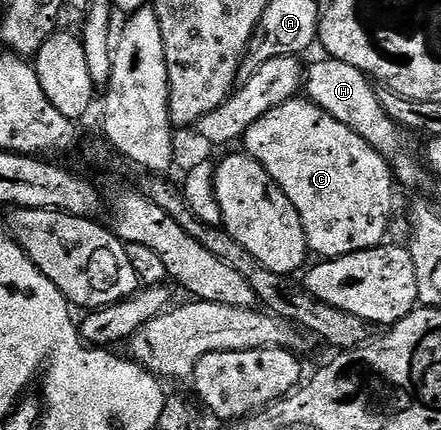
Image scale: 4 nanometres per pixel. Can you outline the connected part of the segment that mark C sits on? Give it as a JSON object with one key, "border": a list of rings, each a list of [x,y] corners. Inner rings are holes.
{"border":[[[296,97],[290,99],[285,105],[277,105],[277,109],[265,113],[265,117],[261,117],[253,125],[249,125],[247,134],[243,136],[241,143],[242,146],[247,146],[244,147],[246,154],[250,155],[252,159],[256,159],[264,167],[272,181],[283,190],[285,197],[289,197],[289,201],[297,209],[297,213],[303,222],[303,228],[307,233],[308,246],[314,254],[316,251],[319,257],[323,259],[336,259],[337,257],[345,257],[349,253],[357,253],[361,249],[378,247],[388,238],[387,230],[391,227],[391,210],[395,207],[395,189],[397,190],[397,182],[392,174],[391,165],[385,156],[366,143],[353,129],[348,125],[343,125],[341,121],[335,120],[329,112],[311,102],[309,98]]]}

